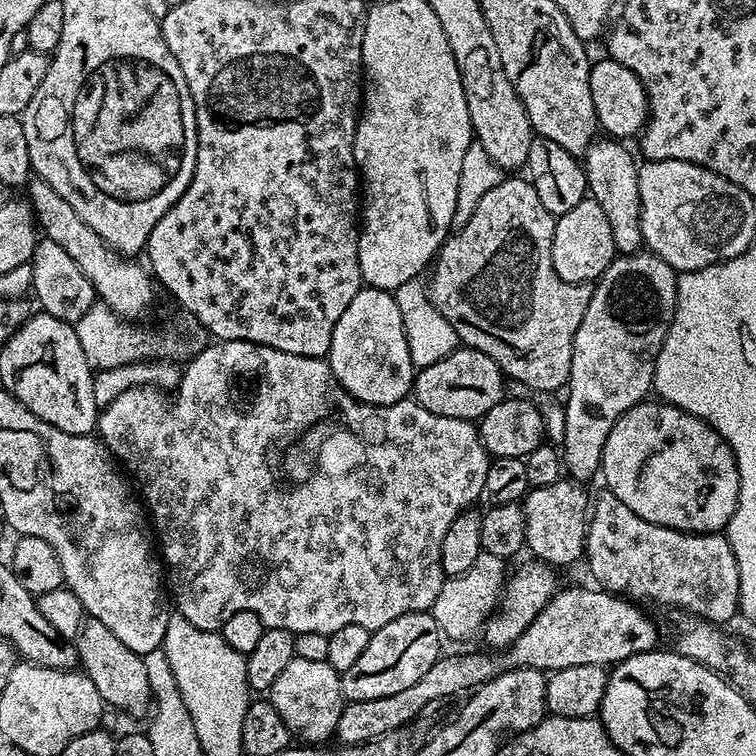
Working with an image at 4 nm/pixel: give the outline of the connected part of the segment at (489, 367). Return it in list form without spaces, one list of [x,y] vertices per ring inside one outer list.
[[[457,346],[446,358],[415,373],[411,395],[417,404],[430,410],[430,414],[476,422],[498,401],[505,399],[504,384],[506,377],[494,358],[482,354],[477,348]]]

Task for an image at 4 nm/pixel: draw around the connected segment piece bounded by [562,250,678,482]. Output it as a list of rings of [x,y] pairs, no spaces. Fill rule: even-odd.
[[[641,250],[631,252],[628,256],[617,255],[612,265],[595,281],[590,306],[586,306],[586,314],[582,314],[582,326],[578,326],[578,334],[574,334],[574,350],[566,385],[568,401],[565,399],[562,404],[566,418],[562,468],[573,481],[587,482],[592,475],[600,472],[606,438],[610,438],[614,422],[618,422],[628,408],[641,403],[647,397],[644,396],[647,392],[653,391],[656,359],[662,350],[662,342],[666,342],[676,309],[677,275],[676,269],[662,258],[653,252]]]

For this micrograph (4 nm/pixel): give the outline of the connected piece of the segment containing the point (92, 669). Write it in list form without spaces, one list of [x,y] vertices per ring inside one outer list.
[[[91,618],[84,619],[74,638],[74,643],[79,667],[84,675],[90,678],[90,682],[94,682],[94,687],[98,689],[98,694],[104,699],[104,703],[109,709],[117,708],[118,711],[125,712],[128,716],[140,716],[143,712],[145,715],[149,711],[152,695],[150,694],[150,682],[146,679],[146,666],[142,656],[139,656],[134,650],[130,650],[130,646],[123,644],[103,622]]]

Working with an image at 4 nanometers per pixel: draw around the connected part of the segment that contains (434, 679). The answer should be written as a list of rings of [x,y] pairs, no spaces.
[[[561,587],[555,596],[546,602],[544,609],[518,634],[518,638],[513,644],[509,644],[503,650],[483,650],[484,652],[456,652],[453,656],[441,655],[439,660],[414,682],[414,686],[406,686],[406,690],[398,690],[398,694],[386,694],[386,698],[370,698],[369,700],[354,700],[345,703],[342,714],[338,718],[334,736],[340,744],[361,744],[370,742],[387,732],[399,733],[403,724],[408,724],[427,704],[432,704],[435,700],[448,700],[451,696],[456,696],[459,692],[463,694],[471,693],[473,690],[481,688],[487,680],[498,678],[506,670],[515,668],[533,668],[545,674],[551,674],[558,670],[566,670],[566,666],[594,666],[602,664],[605,666],[615,666],[630,658],[634,654],[653,651],[660,640],[660,632],[656,629],[656,624],[642,612],[635,603],[629,602],[619,594],[613,594],[599,587],[592,588],[564,588]]]

